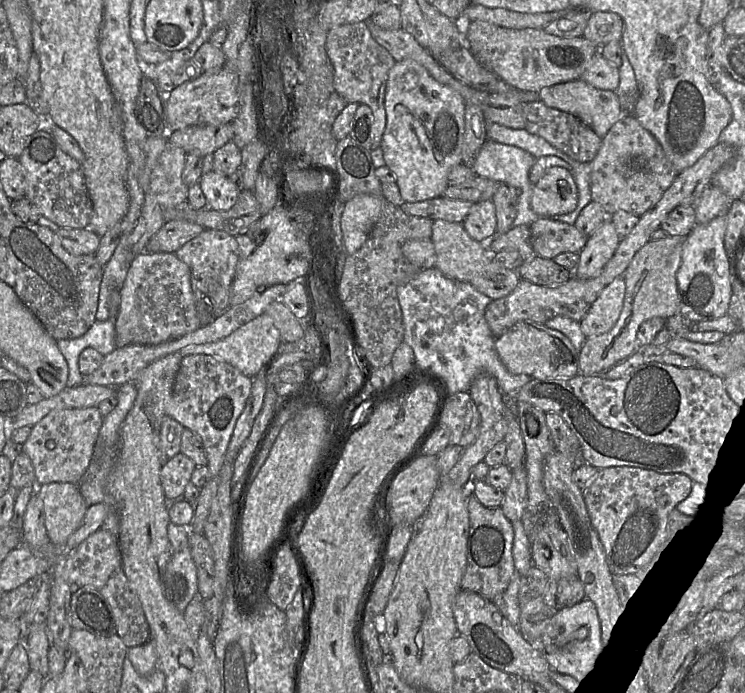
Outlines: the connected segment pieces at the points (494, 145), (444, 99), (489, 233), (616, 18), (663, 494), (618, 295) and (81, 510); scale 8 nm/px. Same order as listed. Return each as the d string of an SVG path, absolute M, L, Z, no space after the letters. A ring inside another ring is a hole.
M486 140L482 144L478 155L472 165L473 171L478 176L499 183L508 184L518 191L517 216L513 222L513 226L531 226L541 218L531 208L531 193L533 183L531 183L529 179L529 172L535 162L536 157L518 147L501 144L493 140Z
M412 59L396 61L388 72L384 98L386 126L380 148L386 166L394 173L405 203L441 198L448 184L451 168L461 164L464 139L465 103L451 88L438 83L428 71Z
M491 200L473 203L462 223L469 236L488 249L488 241L497 233L497 218Z
M592 12L582 36L600 49L611 41L621 41L622 32L623 20L618 14Z
M628 466L599 469L592 485L582 491L612 574L649 575L653 564L674 540L672 522L675 515L693 496L697 486L684 474Z
M623 275L602 290L580 322L580 329L587 338L601 335L613 328L623 308L625 291Z
M49 483L37 485L45 514L48 538L55 545L64 544L81 526L86 510L78 485L74 483Z

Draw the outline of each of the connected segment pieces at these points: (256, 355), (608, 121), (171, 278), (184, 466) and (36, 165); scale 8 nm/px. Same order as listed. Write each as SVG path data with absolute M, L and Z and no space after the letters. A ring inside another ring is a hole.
M263 313L219 341L192 345L181 349L179 353L182 357L190 354L209 355L230 364L248 377L254 377L269 365L281 342L280 333L272 319Z
M582 79L545 87L538 97L546 106L574 115L602 139L623 115L616 91L595 88Z
M141 253L134 257L120 288L120 307L115 319L117 348L157 345L181 338L201 327L190 268L175 253Z
M181 452L164 463L160 478L165 497L170 504L184 498L185 487L196 467L195 463Z
M38 129L26 142L18 160L24 168L25 197L34 203L41 214L61 228L87 228L93 214L81 164L66 154L48 129Z

